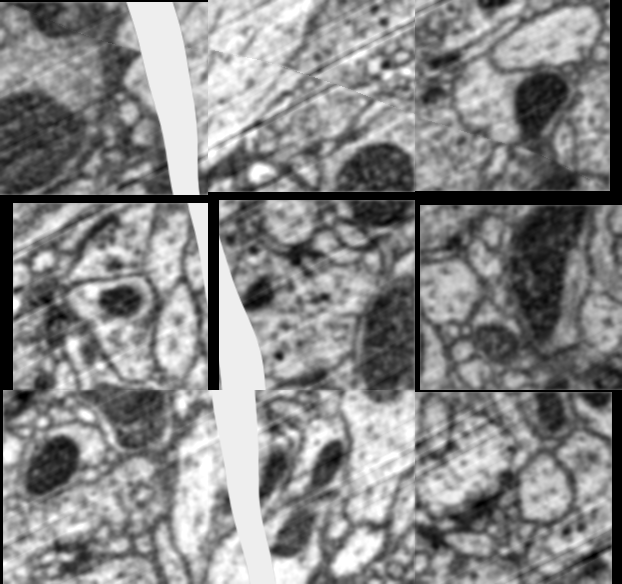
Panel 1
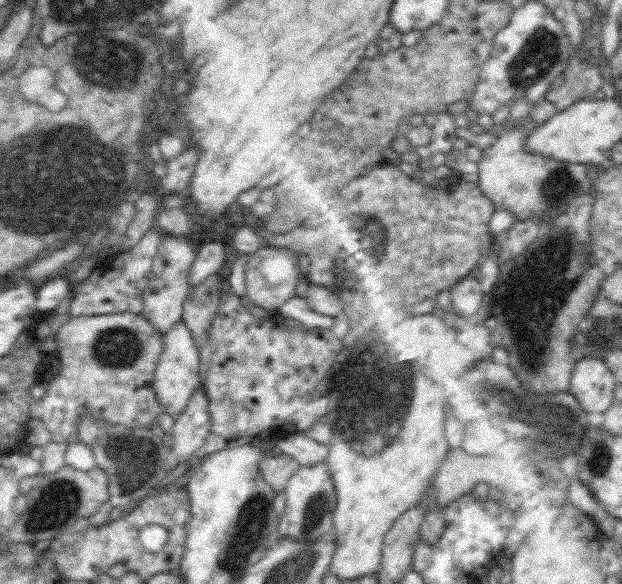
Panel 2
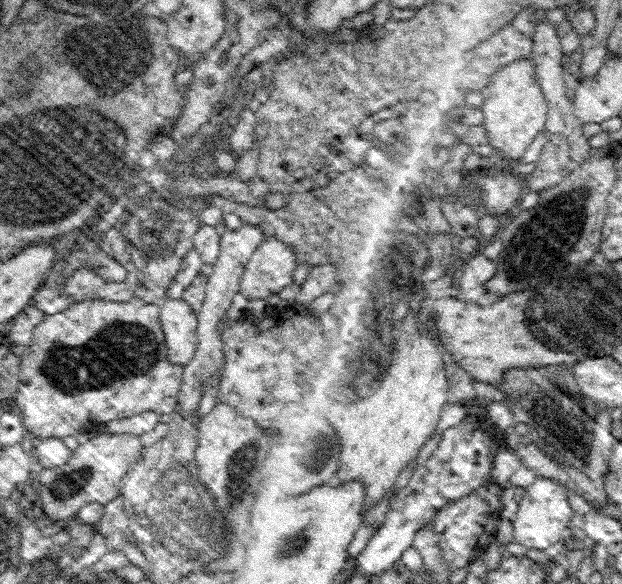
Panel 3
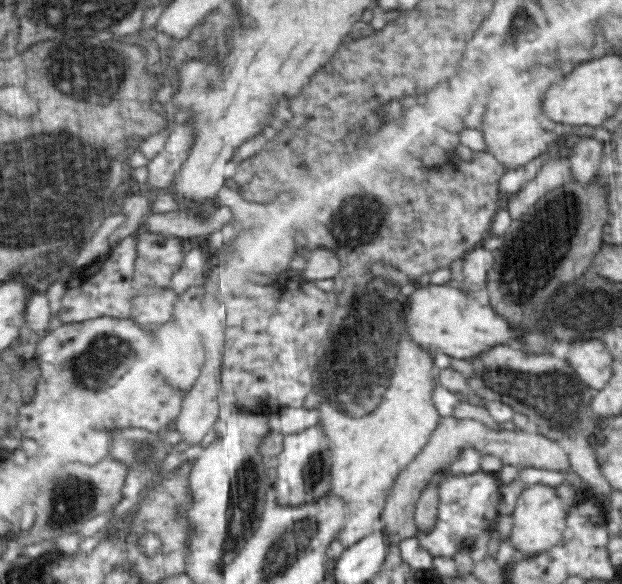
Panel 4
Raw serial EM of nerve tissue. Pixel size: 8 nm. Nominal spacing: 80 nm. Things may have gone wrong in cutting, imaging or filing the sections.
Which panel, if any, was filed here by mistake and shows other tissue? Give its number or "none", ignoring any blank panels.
none

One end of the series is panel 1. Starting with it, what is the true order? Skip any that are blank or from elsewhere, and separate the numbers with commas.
1, 2, 4, 3

